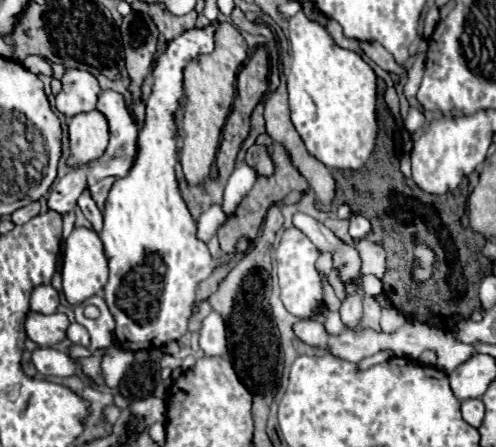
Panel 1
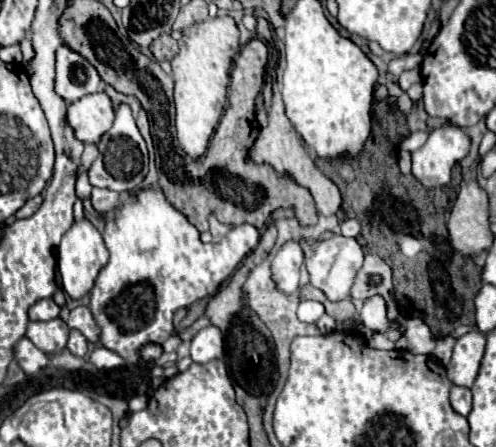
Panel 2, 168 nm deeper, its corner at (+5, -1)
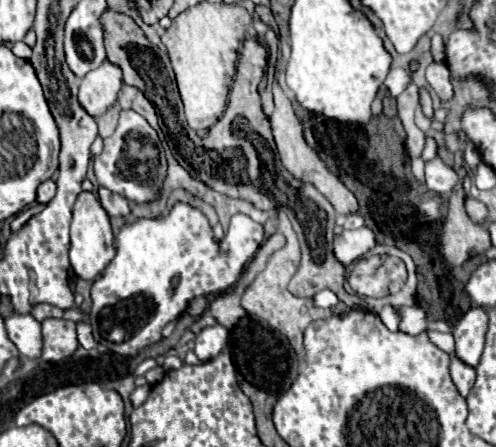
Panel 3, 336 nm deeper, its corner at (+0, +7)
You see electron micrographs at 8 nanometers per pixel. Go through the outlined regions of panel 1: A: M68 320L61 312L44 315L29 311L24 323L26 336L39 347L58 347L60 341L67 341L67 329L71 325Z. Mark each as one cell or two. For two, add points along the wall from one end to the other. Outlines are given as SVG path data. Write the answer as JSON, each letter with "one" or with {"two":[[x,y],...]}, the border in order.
{"A":"one"}

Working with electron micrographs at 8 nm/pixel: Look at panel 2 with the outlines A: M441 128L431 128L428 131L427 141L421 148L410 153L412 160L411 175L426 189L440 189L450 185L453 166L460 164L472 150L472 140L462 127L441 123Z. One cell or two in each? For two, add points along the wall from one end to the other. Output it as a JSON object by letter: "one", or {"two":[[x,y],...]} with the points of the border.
{"A":"one"}

